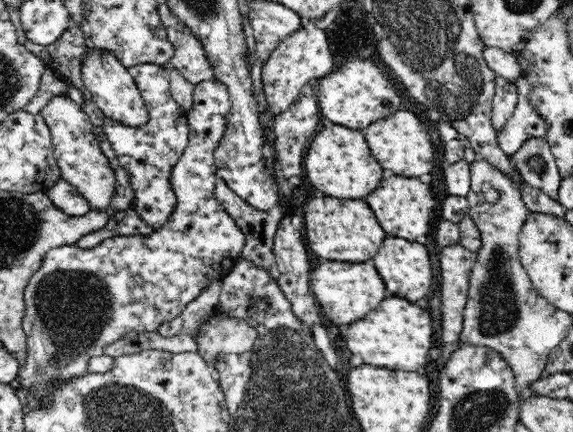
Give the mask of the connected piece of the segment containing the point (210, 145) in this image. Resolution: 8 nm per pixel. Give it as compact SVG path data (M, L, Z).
M212 79L195 85L194 102L186 114L190 126L188 147L174 166L173 191L177 204L162 228L156 228L148 236L109 238L94 248L64 245L44 254L41 267L25 288L23 328L28 336L28 355L17 374L21 388L34 394L40 404L44 403L44 392L50 389L52 381L70 380L72 376L88 373L90 358L104 354L106 346L124 338L132 330L157 332L161 325L180 315L186 304L192 303L210 282L221 281L233 270L245 246L245 237L234 218L216 200L217 166L214 159L214 152L227 128L231 104L229 91L222 82Z

